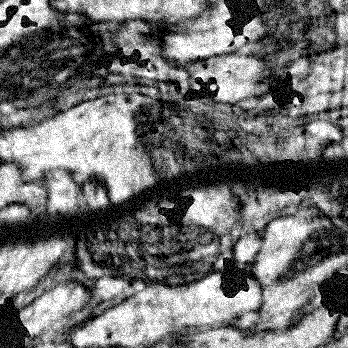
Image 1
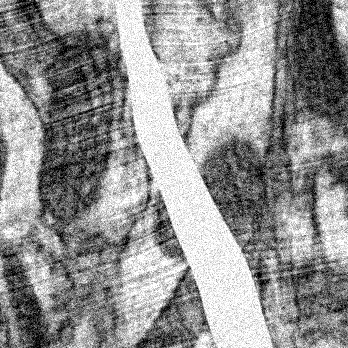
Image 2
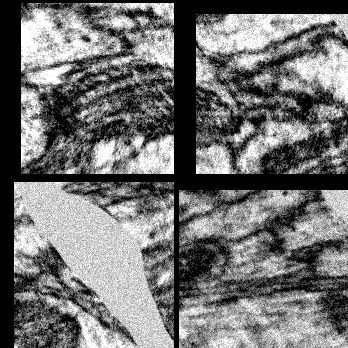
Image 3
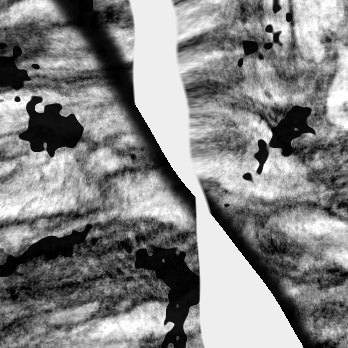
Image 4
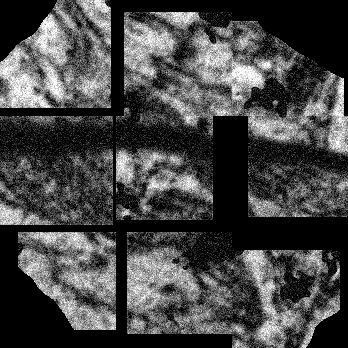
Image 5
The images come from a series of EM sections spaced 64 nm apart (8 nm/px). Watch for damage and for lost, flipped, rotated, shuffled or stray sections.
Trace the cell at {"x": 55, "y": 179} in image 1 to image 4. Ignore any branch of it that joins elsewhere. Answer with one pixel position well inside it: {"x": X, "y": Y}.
{"x": 41, "y": 181}

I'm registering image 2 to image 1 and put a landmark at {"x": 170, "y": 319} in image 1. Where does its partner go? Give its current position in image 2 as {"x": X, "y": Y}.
{"x": 12, "y": 147}

